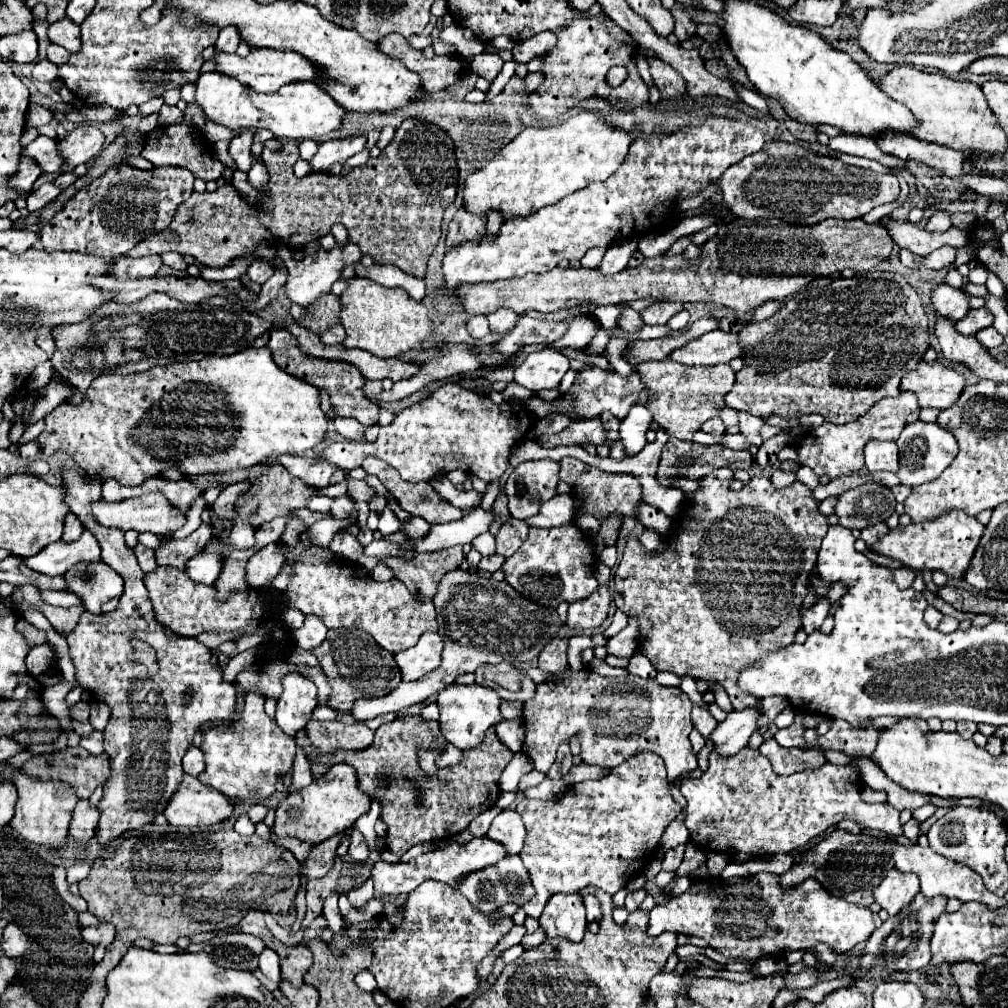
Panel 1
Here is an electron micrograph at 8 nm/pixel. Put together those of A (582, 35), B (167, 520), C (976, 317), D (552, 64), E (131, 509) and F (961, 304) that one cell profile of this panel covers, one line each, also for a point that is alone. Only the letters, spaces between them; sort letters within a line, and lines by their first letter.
A D
B E
C
F

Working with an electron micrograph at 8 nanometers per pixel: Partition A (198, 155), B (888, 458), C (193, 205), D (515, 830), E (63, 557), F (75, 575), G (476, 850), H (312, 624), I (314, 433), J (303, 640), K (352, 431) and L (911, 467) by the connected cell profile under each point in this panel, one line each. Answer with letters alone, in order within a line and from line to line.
A
B
C
D
E
F
G
H J
I
K
L

